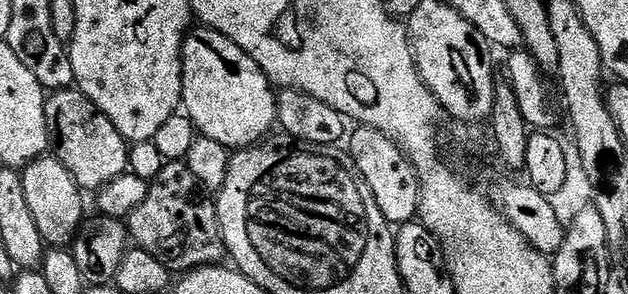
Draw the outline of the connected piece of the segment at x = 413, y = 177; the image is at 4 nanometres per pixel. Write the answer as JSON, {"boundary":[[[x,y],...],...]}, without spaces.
{"boundary":[[[357,125],[355,129],[347,139],[346,149],[354,164],[358,164],[358,172],[362,172],[366,184],[370,184],[370,192],[374,192],[378,208],[382,208],[382,216],[393,224],[413,221],[420,213],[420,177],[416,165],[390,136],[369,126]]]}

